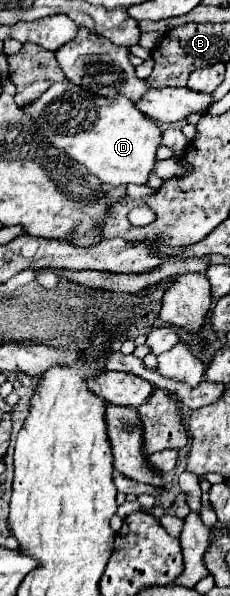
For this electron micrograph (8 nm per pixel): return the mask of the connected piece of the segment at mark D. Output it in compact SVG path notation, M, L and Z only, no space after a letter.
M67 81L67 83L51 85L33 103L23 105L21 111L31 115L37 127L45 129L47 139L55 149L65 153L75 163L85 165L91 175L101 179L101 183L109 183L109 185L129 185L129 183L145 185L147 183L147 175L153 171L153 165L155 165L155 151L161 141L161 129L147 115L141 115L141 111L137 111L137 107L129 99L117 97L115 101L111 101L99 95L91 95Z

